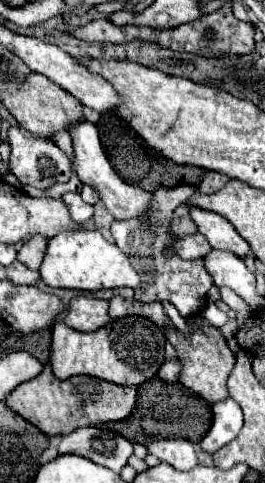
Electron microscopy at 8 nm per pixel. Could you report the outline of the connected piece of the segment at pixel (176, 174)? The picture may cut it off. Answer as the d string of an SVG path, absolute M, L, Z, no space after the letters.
M115 113L109 115L101 115L99 123L97 123L105 153L113 165L113 169L131 185L137 185L141 189L147 191L155 191L159 187L177 187L177 185L193 185L197 187L205 175L205 169L199 167L191 167L191 165L177 165L169 159L165 159L159 151L153 151L149 145L145 145L145 141L127 125L127 121L123 121L121 117L117 117Z

